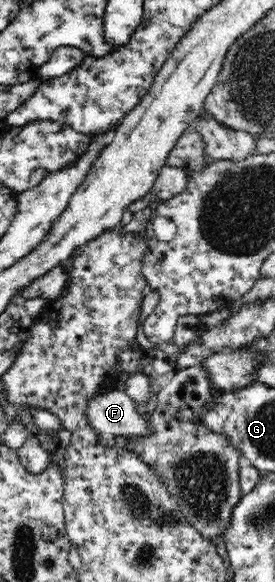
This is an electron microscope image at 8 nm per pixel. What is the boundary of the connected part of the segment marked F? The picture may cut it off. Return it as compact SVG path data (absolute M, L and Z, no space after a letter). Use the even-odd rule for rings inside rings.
M113 390L94 398L85 410L85 420L103 440L125 435L142 437L147 433L147 422L136 409L135 403L124 391Z

